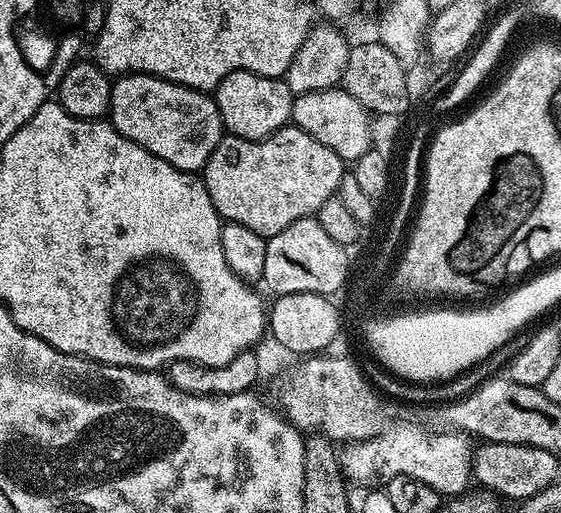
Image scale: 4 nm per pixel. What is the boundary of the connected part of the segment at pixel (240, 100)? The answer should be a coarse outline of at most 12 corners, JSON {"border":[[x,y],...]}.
{"border":[[239,69],[214,100],[233,137],[261,141],[292,119],[286,81]]}

